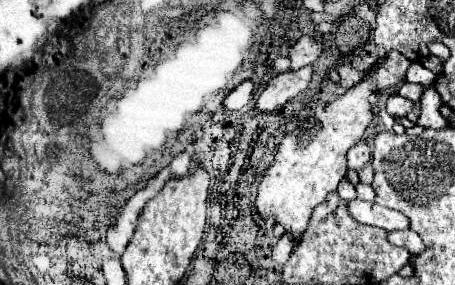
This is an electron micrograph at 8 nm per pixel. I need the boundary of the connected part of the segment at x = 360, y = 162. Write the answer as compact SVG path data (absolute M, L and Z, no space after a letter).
M360 140L348 150L348 168L360 170L366 164L370 164L370 146L364 140Z

